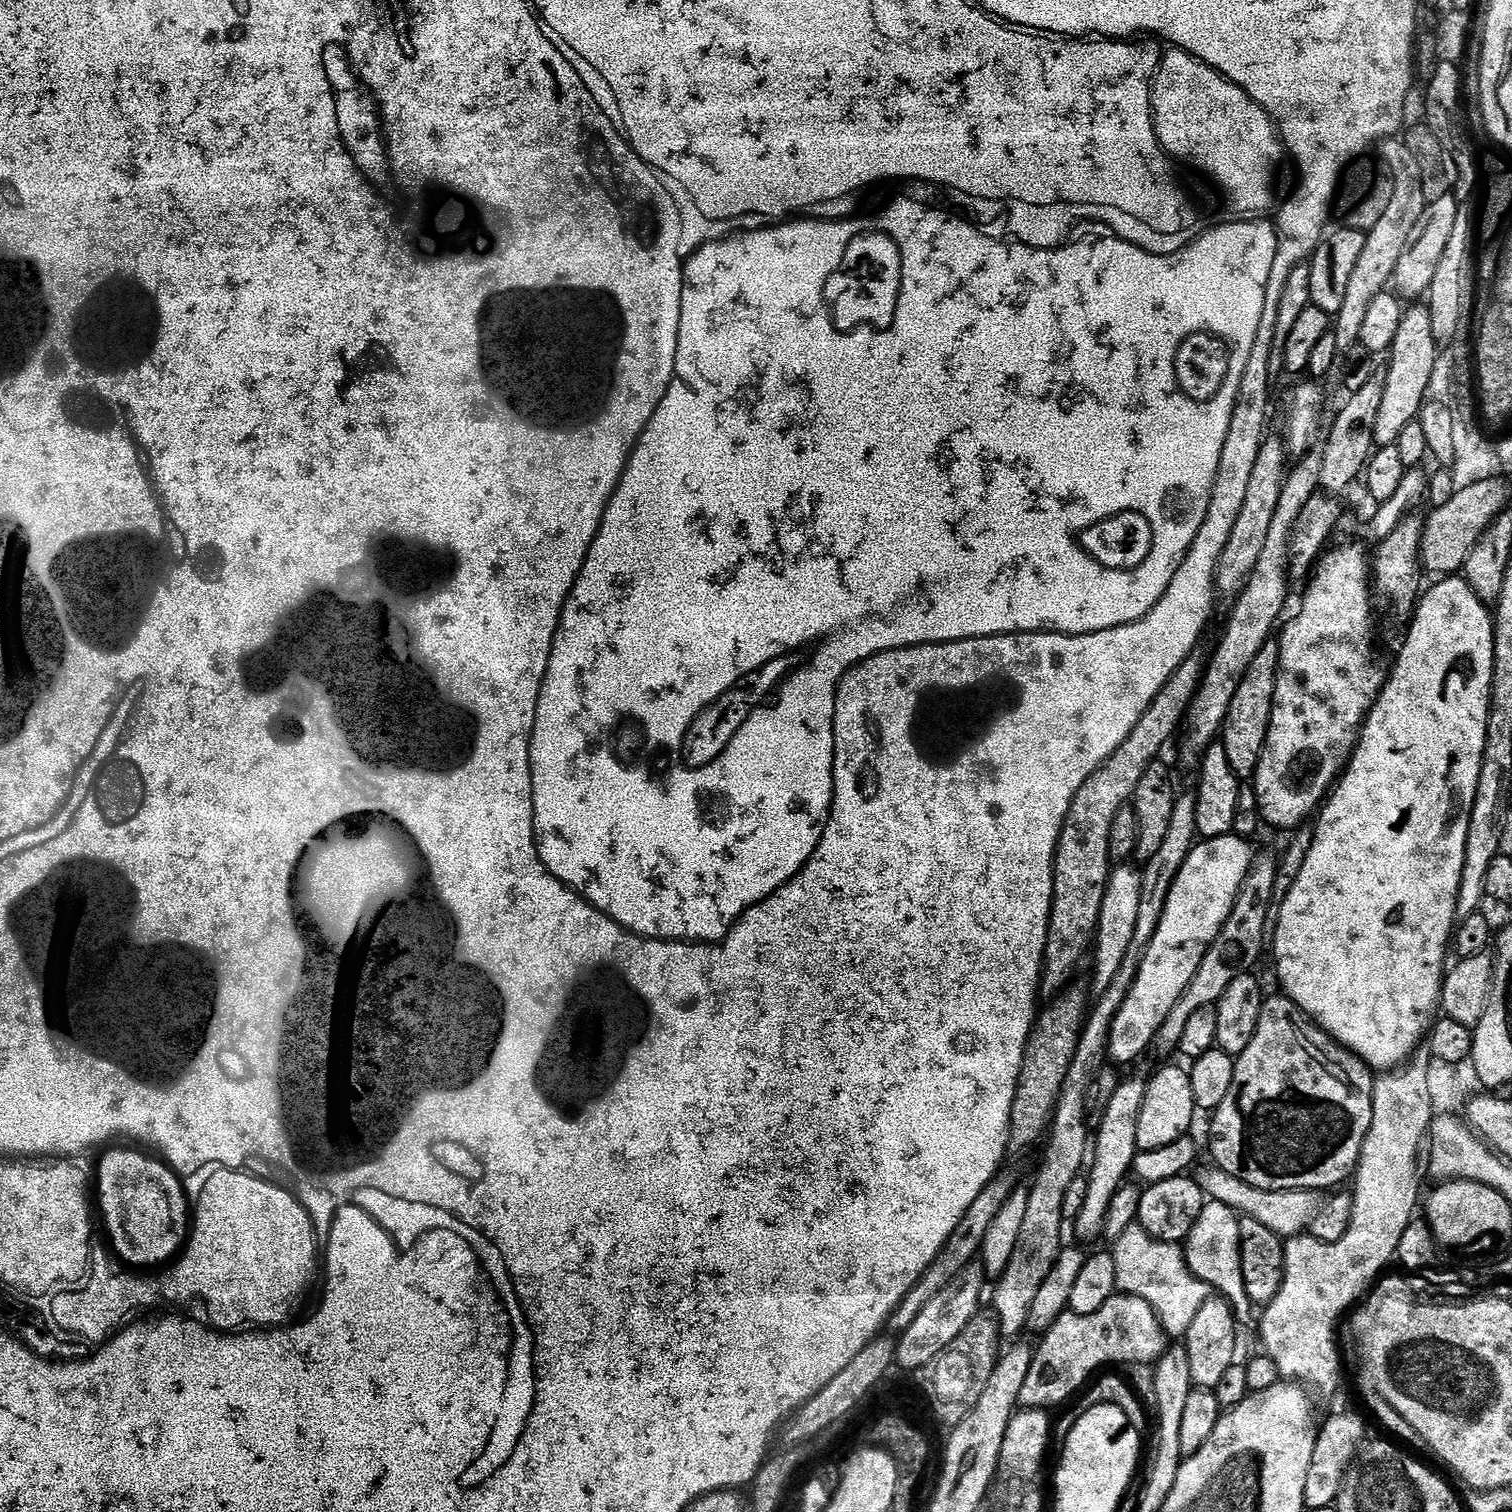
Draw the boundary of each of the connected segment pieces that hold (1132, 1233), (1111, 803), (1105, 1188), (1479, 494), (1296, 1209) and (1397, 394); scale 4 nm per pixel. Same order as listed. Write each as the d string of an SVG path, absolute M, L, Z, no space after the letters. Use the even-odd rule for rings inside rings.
M1131 1226L1114 1240L1110 1251L1114 1258L1117 1289L1125 1296L1137 1296L1146 1302L1150 1302L1150 1306L1156 1311L1156 1317L1159 1318L1160 1324L1164 1327L1165 1333L1169 1337L1187 1337L1190 1330L1190 1322L1194 1322L1198 1310L1210 1298L1210 1289L1206 1282L1200 1280L1188 1268L1188 1262L1184 1258L1181 1245L1167 1244L1161 1240L1156 1240L1145 1228Z
M1184 678L1170 683L1170 688L1163 687L1154 702L1150 702L1142 718L1138 718L1126 742L1122 742L1122 746L1118 746L1110 758L1102 761L1098 770L1086 778L1086 782L1082 782L1078 794L1074 794L1070 802L1070 810L1056 843L1056 854L1052 858L1052 913L1039 986L1039 991L1043 995L1045 992L1045 997L1055 997L1065 987L1071 971L1093 943L1098 914L1102 910L1102 898L1114 867L1108 857L1110 826L1114 826L1118 810L1129 807L1134 790L1138 790L1138 782L1142 782L1142 774L1146 774L1146 770L1150 770L1150 766L1161 759L1160 751L1171 742L1172 735L1174 740L1181 731L1195 693L1192 682L1184 684Z
M1125 1079L1110 1104L1105 1107L1104 1116L1098 1121L1098 1127L1094 1132L1094 1143L1090 1148L1090 1163L1086 1168L1088 1187L1086 1191L1086 1202L1082 1205L1081 1212L1074 1219L1076 1236L1080 1240L1096 1240L1103 1237L1104 1223L1107 1220L1107 1211L1110 1210L1110 1202L1115 1194L1126 1183L1124 1175L1133 1171L1133 1164L1138 1153L1136 1143L1138 1142L1138 1114L1142 1110L1144 1101L1144 1090L1146 1084L1142 1079Z
M1500 476L1492 477L1488 481L1477 482L1464 490L1455 490L1450 502L1446 506L1438 506L1428 512L1424 520L1424 533L1420 539L1420 563L1426 569L1436 574L1456 574L1463 569L1466 558L1470 556L1470 550L1474 550L1476 543L1481 540L1488 527L1495 520L1501 519L1504 507L1508 504L1508 488L1503 484Z
M1215 1166L1209 1168L1197 1167L1194 1179L1204 1192L1208 1200L1222 1202L1222 1206L1230 1206L1240 1216L1254 1218L1254 1222L1262 1222L1266 1230L1276 1233L1281 1238L1291 1238L1301 1235L1311 1225L1317 1213L1321 1211L1322 1200L1312 1190L1298 1192L1271 1192L1270 1190L1258 1190L1242 1178L1234 1178L1234 1174L1226 1174L1226 1170ZM1197 1171L1197 1172L1196 1172Z
M1409 307L1400 320L1398 334L1394 334L1388 360L1389 373L1386 379L1386 390L1383 391L1382 406L1378 409L1378 416L1374 423L1373 438L1379 447L1395 445L1407 424L1420 416L1418 415L1420 403L1424 398L1426 400L1426 393L1431 386L1431 376L1438 371L1436 351L1438 351L1438 345L1430 330L1427 307Z

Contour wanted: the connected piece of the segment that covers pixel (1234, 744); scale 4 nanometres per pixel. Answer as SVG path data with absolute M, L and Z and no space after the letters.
M1269 638L1262 650L1258 650L1258 658L1250 662L1250 670L1238 682L1238 691L1234 694L1234 702L1230 702L1228 713L1222 729L1222 743L1226 750L1226 758L1230 762L1230 770L1241 781L1248 782L1256 775L1256 767L1266 742L1268 733L1268 714L1272 711L1272 687L1276 684L1276 665L1278 663L1278 644Z

